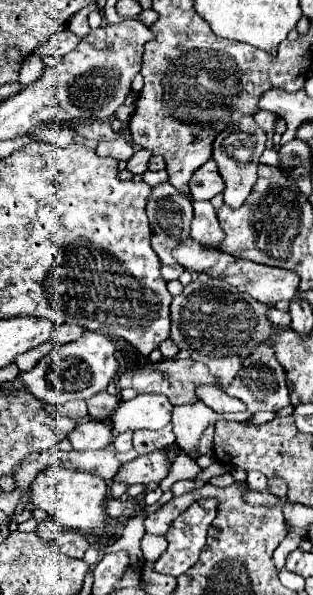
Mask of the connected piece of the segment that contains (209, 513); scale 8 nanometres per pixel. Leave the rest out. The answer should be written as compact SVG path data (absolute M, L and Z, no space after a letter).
M200 499L196 503L192 503L180 517L176 517L166 533L168 539L168 549L156 559L154 567L158 573L168 573L172 577L180 577L182 573L186 573L200 557L200 551L204 547L206 541L206 531L212 523L212 519L216 517L216 509L218 509L218 499Z

